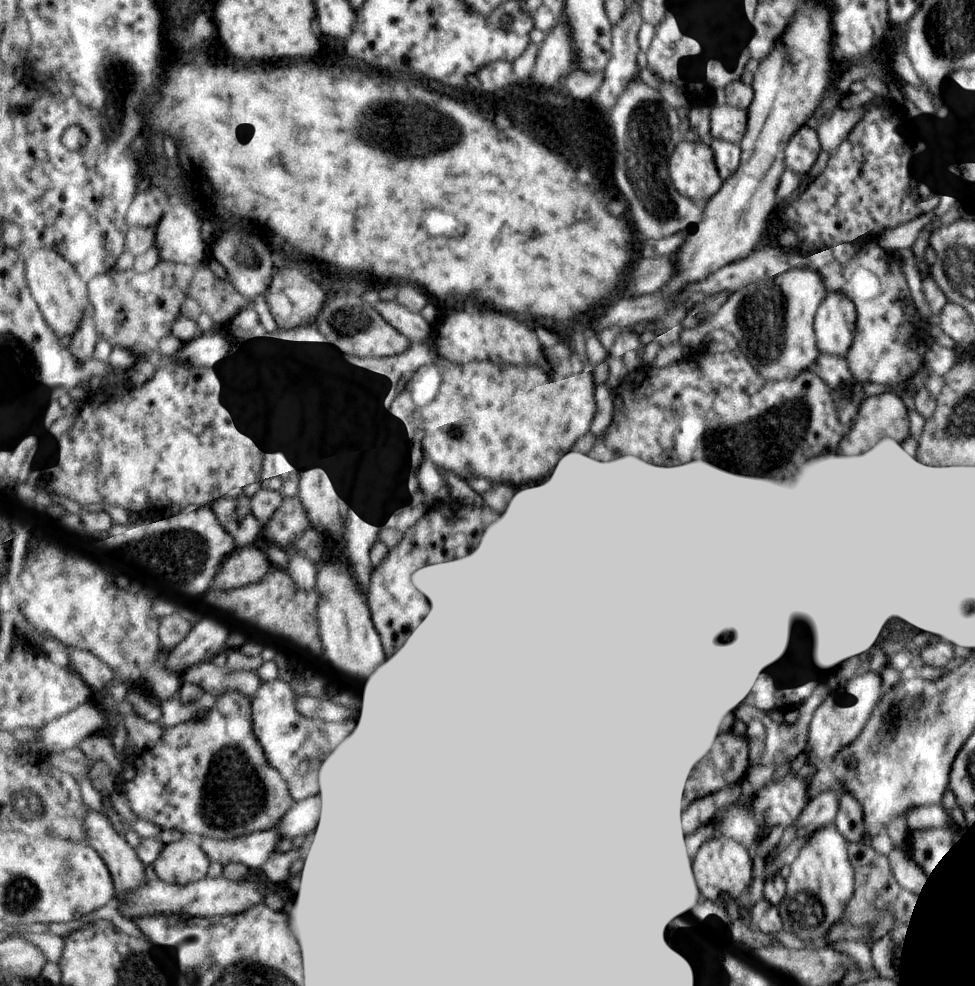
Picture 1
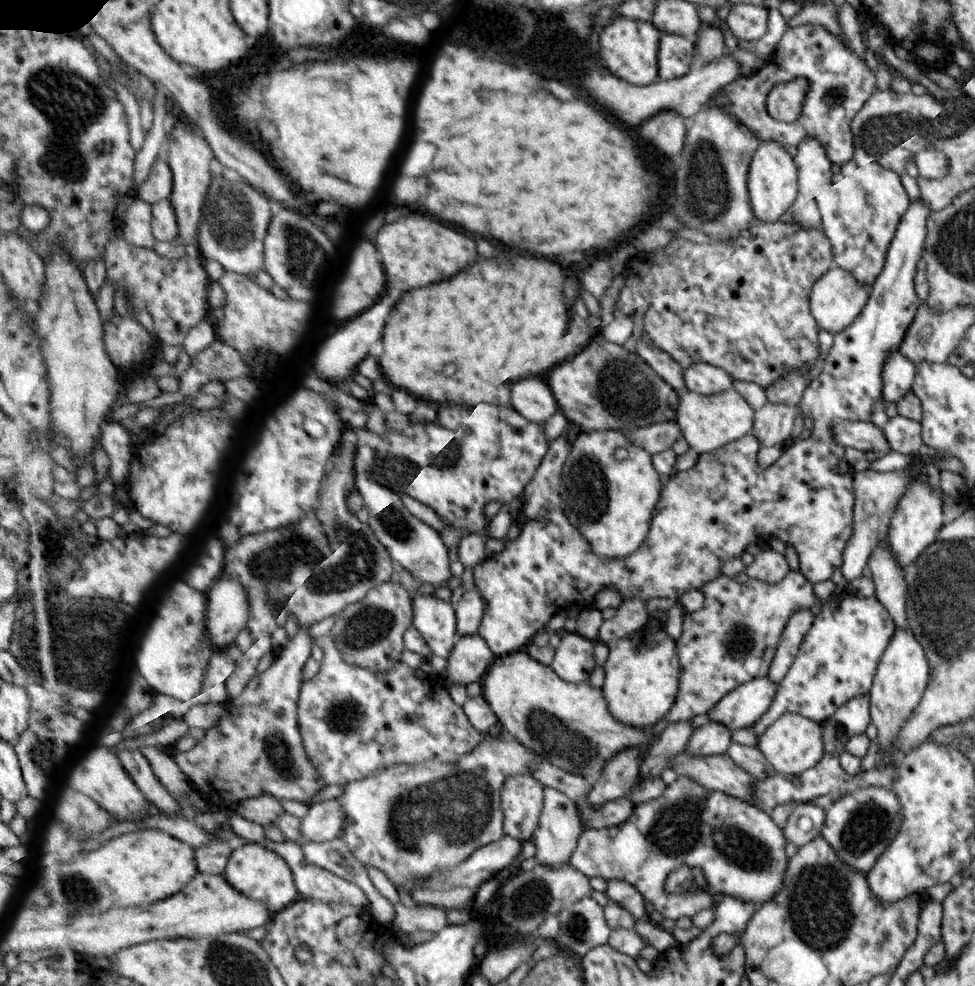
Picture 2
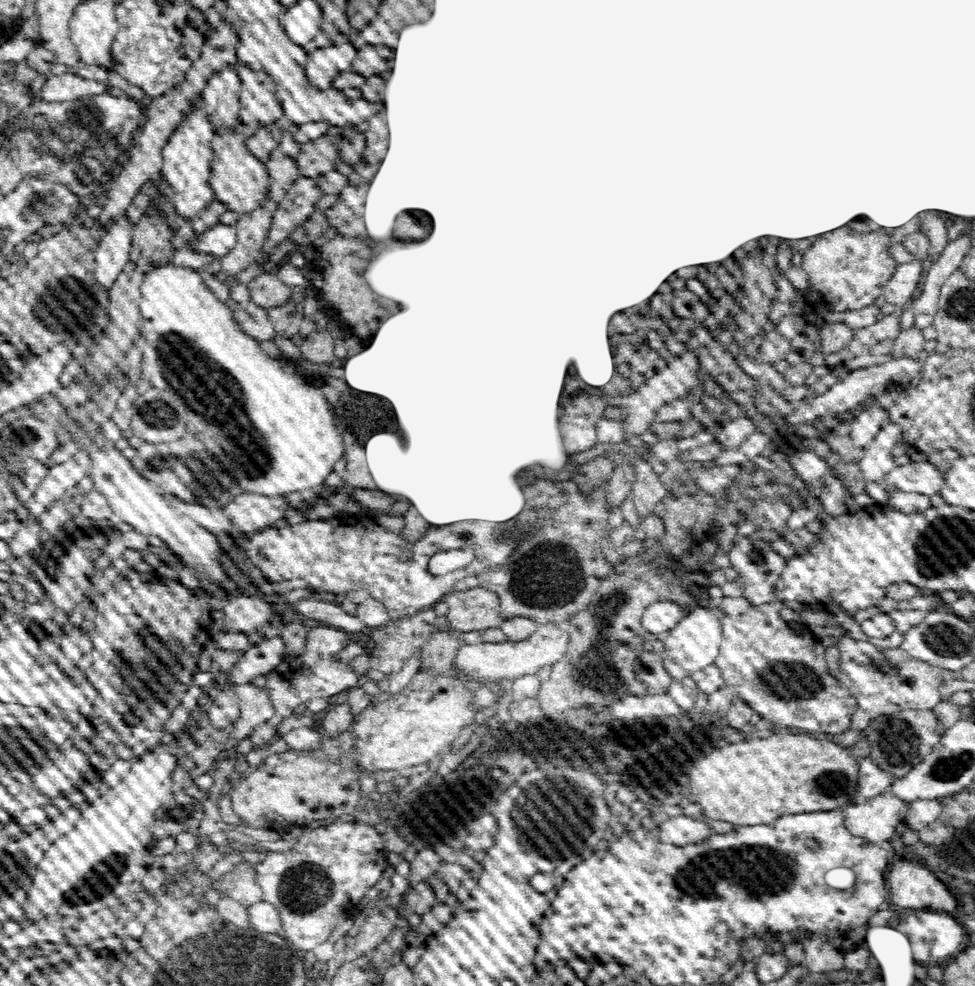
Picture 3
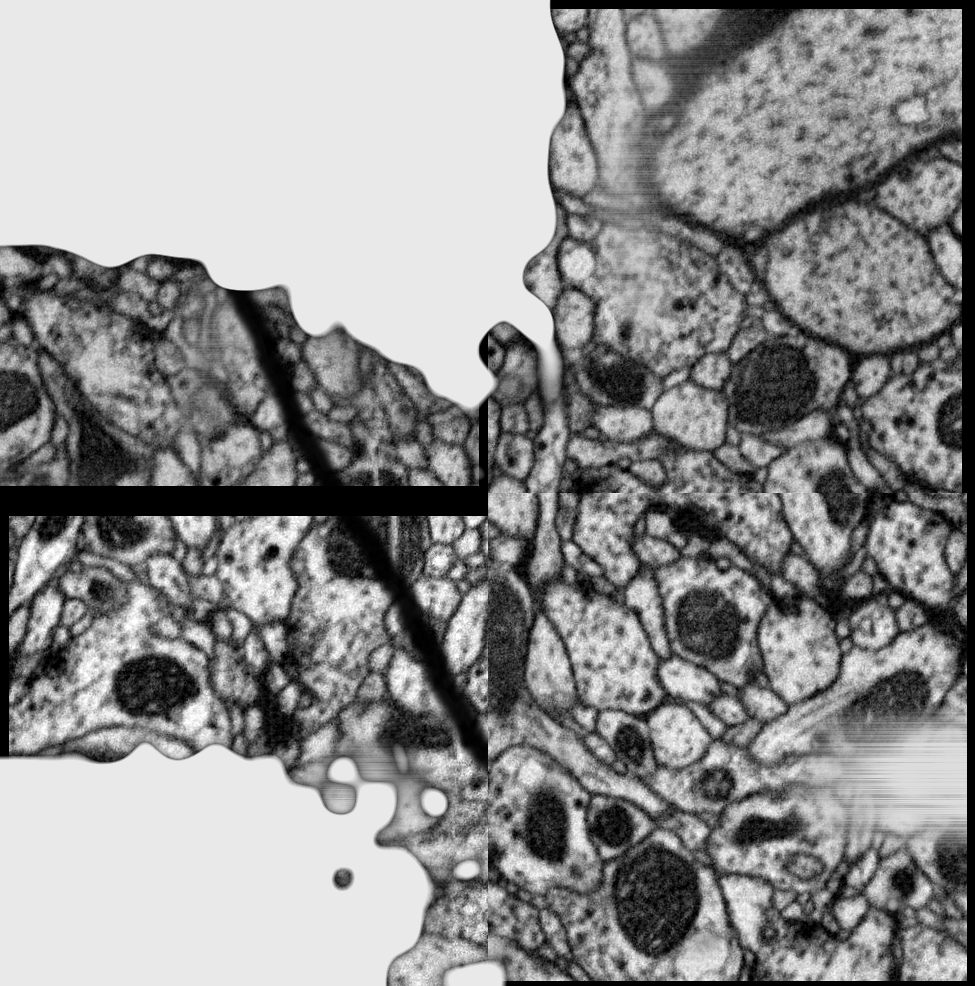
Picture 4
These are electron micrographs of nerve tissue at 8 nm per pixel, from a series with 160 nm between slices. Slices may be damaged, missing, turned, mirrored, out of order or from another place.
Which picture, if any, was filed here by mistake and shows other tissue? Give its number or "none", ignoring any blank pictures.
3

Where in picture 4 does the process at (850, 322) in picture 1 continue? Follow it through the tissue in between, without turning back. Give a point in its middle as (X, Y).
(572, 164)

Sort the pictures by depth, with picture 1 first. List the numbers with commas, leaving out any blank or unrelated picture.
1, 2, 4

